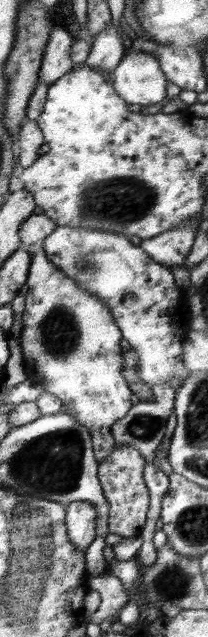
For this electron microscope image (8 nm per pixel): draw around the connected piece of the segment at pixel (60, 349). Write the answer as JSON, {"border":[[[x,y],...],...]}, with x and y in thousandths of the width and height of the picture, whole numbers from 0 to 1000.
{"border":[[[197,381],[101,385],[149,399],[130,447],[139,449],[120,468],[120,490],[101,499],[101,554],[125,586],[139,595],[197,603],[212,614],[255,615],[298,633],[322,636],[322,644],[380,664],[433,675],[447,691],[452,714],[471,728],[510,724],[543,713],[567,699],[538,681],[553,662],[606,655],[630,642],[630,614],[620,603],[591,592],[596,549],[572,538],[587,532],[587,518],[553,509],[543,491],[510,476],[462,463],[409,457],[327,436],[317,427],[245,413],[236,402],[207,394]]]}

